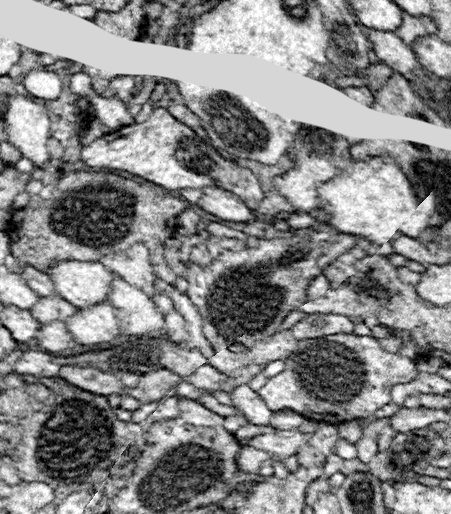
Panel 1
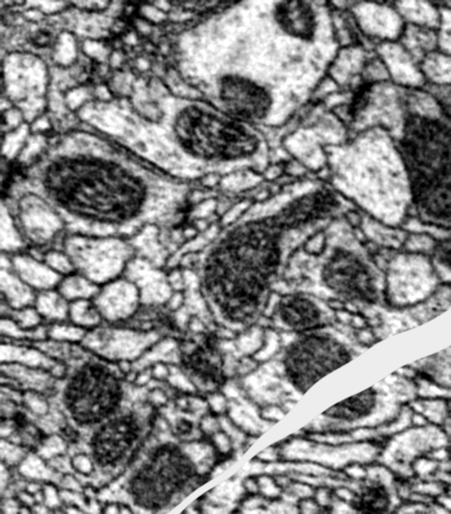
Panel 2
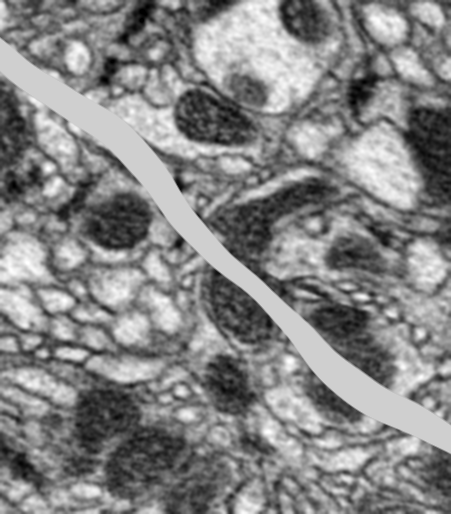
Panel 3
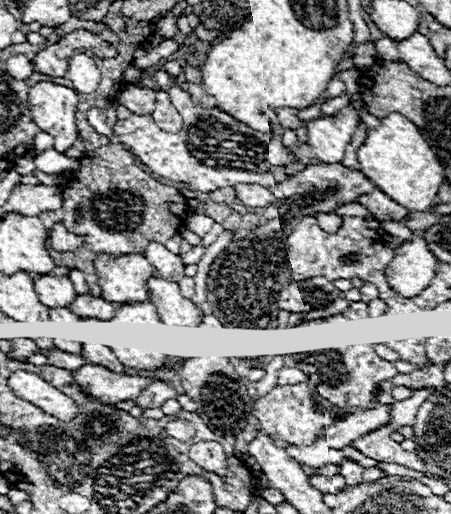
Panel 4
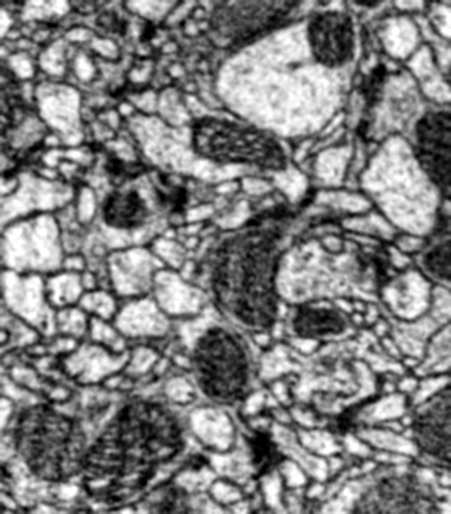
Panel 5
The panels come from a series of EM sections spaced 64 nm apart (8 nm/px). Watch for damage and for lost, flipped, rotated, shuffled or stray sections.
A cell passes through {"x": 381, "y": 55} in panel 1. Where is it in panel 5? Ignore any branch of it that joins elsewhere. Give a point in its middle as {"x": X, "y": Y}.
{"x": 432, "y": 84}

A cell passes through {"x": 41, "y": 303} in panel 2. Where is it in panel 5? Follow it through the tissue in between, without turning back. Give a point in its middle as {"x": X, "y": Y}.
{"x": 70, "y": 322}

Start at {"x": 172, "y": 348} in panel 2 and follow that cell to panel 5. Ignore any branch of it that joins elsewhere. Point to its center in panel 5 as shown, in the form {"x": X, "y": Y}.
{"x": 144, "y": 360}

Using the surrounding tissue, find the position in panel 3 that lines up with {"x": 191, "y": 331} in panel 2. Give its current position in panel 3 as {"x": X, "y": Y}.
{"x": 209, "y": 356}

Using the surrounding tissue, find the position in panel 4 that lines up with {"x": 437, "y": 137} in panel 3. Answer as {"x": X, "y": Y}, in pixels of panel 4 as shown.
{"x": 448, "y": 129}

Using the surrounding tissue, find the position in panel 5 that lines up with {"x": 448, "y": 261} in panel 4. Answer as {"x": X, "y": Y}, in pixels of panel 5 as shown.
{"x": 449, "y": 284}

